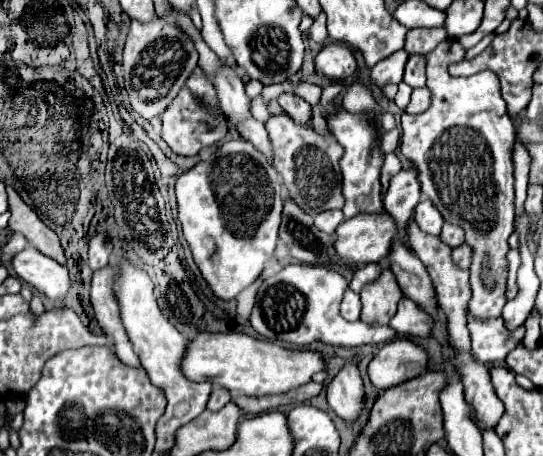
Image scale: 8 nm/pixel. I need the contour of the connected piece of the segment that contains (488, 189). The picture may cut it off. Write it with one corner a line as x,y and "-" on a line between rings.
444,39
432,53
426,55
426,75
428,75
428,89
432,91
432,105
430,109
426,109
426,113
420,115
402,115
402,143
400,143
400,151
402,155
406,155
418,169
418,181
422,185
422,199
430,199
434,203
434,207
442,213
446,223
458,225
464,229
466,233
466,243
472,249
472,265
470,265
470,287
472,287
472,297
468,303
468,309
472,311
472,315
476,317
500,317
502,309
506,305
506,279
508,279
508,259
506,253
510,251
508,245
508,237
512,235
512,221
514,221
514,161
512,161
512,151
514,151
514,121
508,117
506,113
506,105
504,99
500,95
500,85
498,85
498,77
492,71
480,71
476,75
470,77
452,77
448,73
448,65
454,61
464,59
464,47
458,39

